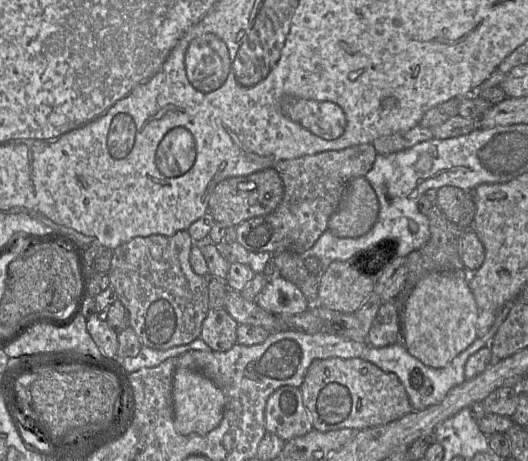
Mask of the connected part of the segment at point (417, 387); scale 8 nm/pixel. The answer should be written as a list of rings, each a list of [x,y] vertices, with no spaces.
[[[512,302],[504,306],[496,315],[495,321],[487,334],[481,338],[476,338],[469,347],[443,368],[431,368],[424,365],[421,361],[410,355],[399,341],[393,345],[381,348],[368,345],[359,358],[374,364],[385,373],[393,373],[396,375],[408,395],[413,411],[423,410],[432,405],[439,404],[452,388],[462,384],[466,380],[464,368],[468,358],[481,348],[491,344],[498,329],[505,321],[511,307]]]

